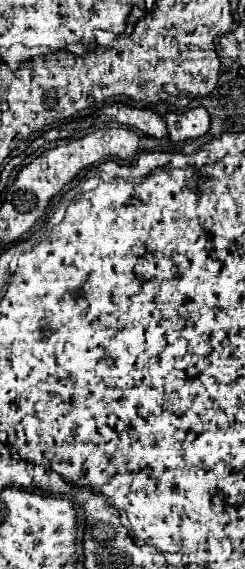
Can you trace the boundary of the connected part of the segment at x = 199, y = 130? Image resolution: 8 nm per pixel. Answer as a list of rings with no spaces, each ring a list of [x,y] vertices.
[[[195,108],[185,114],[167,114],[165,120],[173,142],[203,138],[209,132],[209,114],[205,108]]]

